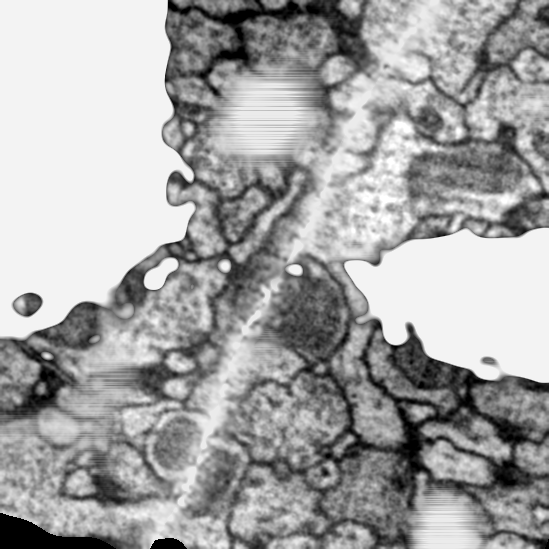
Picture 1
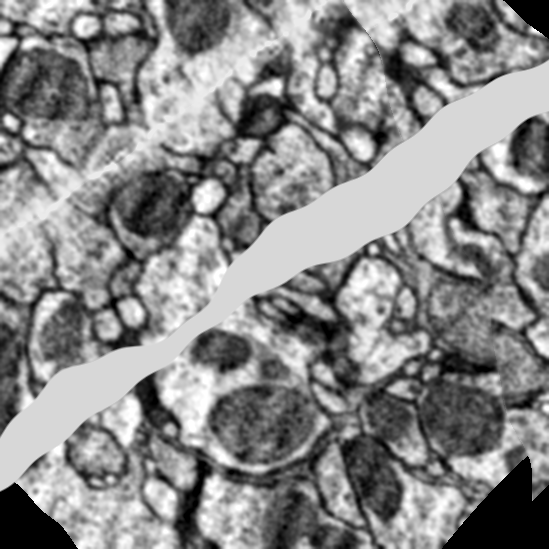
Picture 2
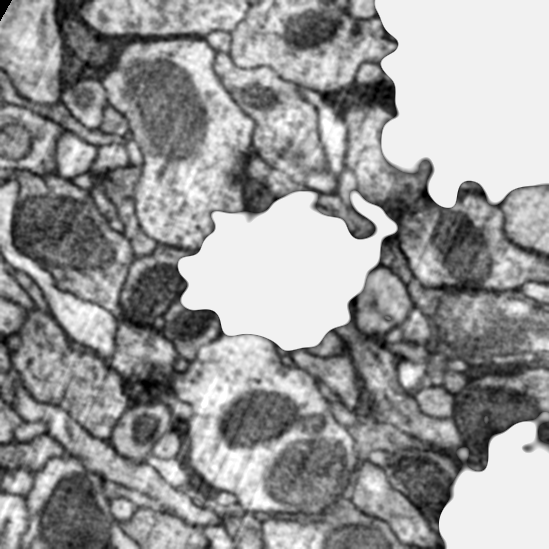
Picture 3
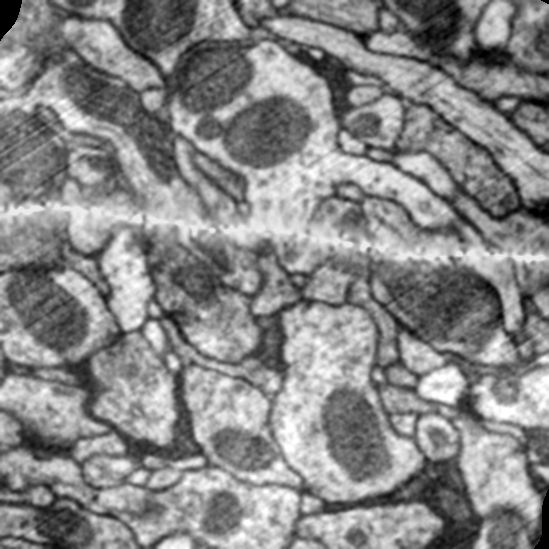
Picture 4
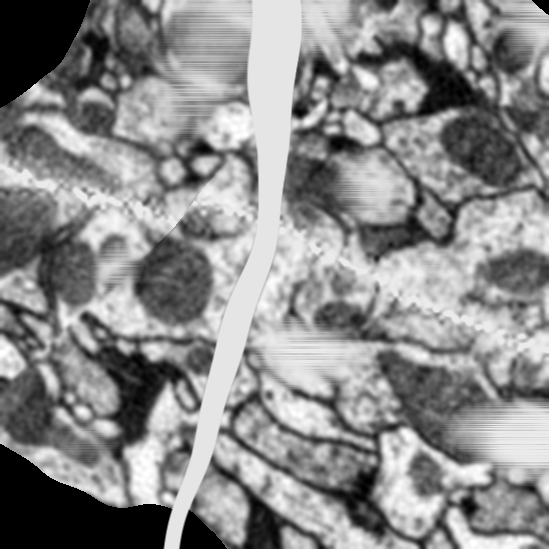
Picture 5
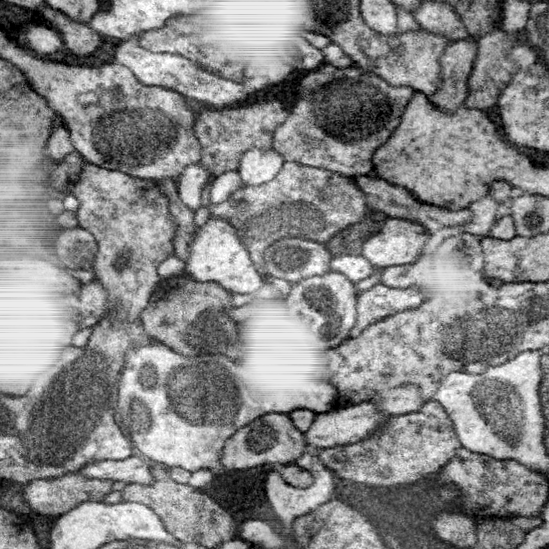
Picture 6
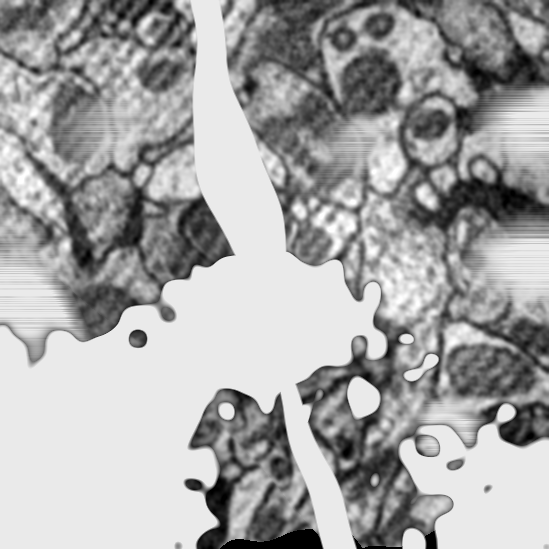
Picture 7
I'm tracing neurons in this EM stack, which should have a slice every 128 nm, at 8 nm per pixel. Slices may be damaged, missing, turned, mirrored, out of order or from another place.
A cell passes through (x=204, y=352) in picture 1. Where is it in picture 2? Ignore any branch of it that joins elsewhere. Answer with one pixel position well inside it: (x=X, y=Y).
(x=120, y=284)

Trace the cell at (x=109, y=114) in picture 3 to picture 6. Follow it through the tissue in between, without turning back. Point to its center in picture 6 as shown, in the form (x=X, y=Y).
(x=499, y=190)

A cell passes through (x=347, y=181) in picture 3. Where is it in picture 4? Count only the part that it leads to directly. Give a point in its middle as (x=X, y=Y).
(x=155, y=335)

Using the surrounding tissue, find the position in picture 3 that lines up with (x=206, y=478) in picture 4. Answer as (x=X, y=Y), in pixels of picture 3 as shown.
(x=317, y=77)

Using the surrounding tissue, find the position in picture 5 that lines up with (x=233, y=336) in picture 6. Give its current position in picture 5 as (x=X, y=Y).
(x=229, y=257)

